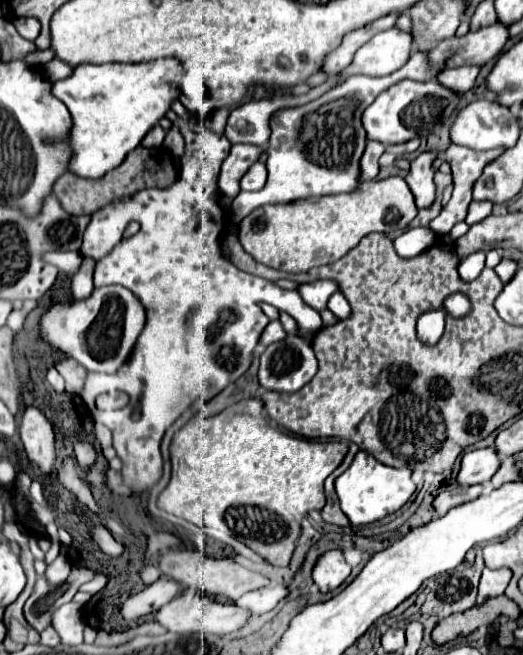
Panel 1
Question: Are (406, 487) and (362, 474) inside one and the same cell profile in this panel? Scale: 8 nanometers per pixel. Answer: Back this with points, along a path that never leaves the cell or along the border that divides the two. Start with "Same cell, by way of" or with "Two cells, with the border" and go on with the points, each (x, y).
Same cell, by way of (405, 485)

